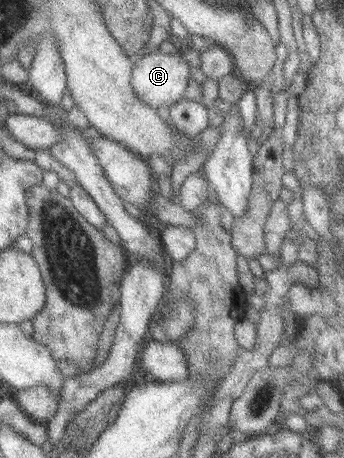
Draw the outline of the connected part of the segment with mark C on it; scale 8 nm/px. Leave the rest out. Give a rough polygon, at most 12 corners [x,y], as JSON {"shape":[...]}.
{"shape":[[158,50],[133,60],[131,89],[151,109],[183,97],[190,67]]}

